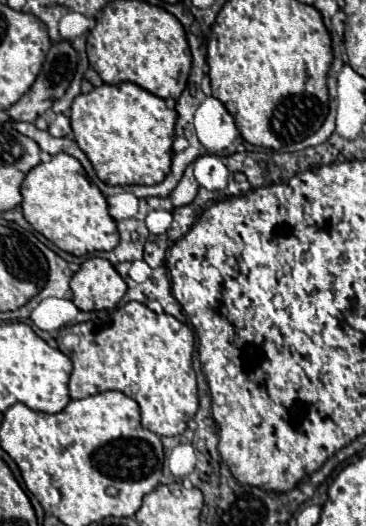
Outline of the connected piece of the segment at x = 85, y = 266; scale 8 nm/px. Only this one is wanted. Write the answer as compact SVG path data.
M92 257L82 263L80 271L70 279L72 301L80 311L114 309L126 293L124 279L116 273L110 261Z

